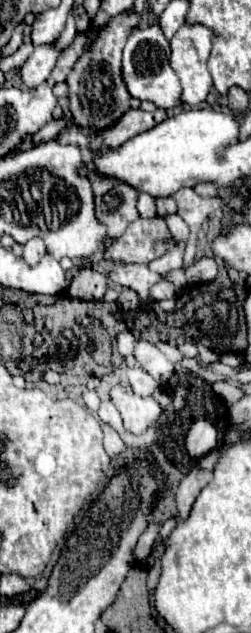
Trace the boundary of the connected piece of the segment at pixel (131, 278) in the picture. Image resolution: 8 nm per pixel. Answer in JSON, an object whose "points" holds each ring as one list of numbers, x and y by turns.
{"points":[[116,262,110,270,110,280,122,288,132,288,138,292,140,300,148,298,148,290,162,280,160,274,154,274,148,270,144,264,126,264,126,262]]}

